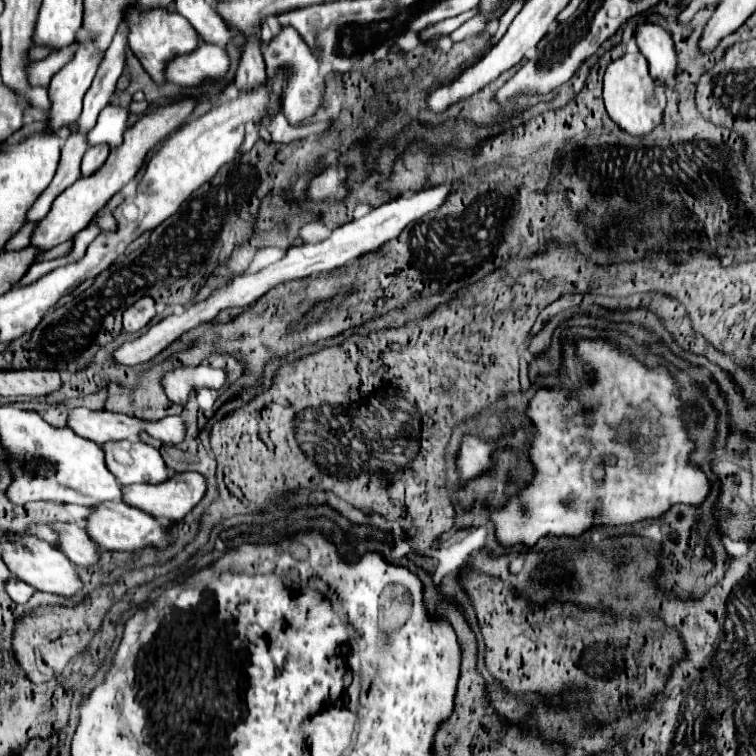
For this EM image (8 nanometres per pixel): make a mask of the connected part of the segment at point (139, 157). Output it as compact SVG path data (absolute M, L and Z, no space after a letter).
M182 100L182 102L176 102L176 104L158 106L158 108L152 108L150 112L146 112L132 128L126 130L122 146L118 146L116 150L110 152L108 160L104 162L104 166L96 174L76 180L72 186L68 186L52 202L52 208L46 214L46 218L42 218L36 224L36 228L32 230L30 244L34 248L40 248L40 250L50 250L50 248L54 248L62 242L72 240L80 230L84 230L90 224L90 220L94 218L94 214L110 200L110 196L114 196L118 190L122 190L136 176L138 168L142 166L146 152L154 144L158 144L162 138L166 138L170 132L174 132L180 126L180 122L194 110L194 104L196 104L194 100Z

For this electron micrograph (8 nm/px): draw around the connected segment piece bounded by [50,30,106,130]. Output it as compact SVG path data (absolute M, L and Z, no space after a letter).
M80 32L78 38L76 38L76 44L78 44L78 50L74 54L74 58L64 66L60 68L54 76L52 76L52 82L50 82L50 96L52 96L52 108L50 108L50 130L58 130L62 128L64 124L68 122L74 122L78 120L80 112L82 112L82 98L84 94L88 92L94 76L96 76L96 70L100 68L100 62L104 60L104 50L96 50L92 44L92 38L88 32Z

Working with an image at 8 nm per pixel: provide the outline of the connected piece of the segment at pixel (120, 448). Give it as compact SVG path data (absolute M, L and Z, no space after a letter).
M112 442L104 444L108 470L122 486L130 484L162 484L172 478L160 452L144 442Z

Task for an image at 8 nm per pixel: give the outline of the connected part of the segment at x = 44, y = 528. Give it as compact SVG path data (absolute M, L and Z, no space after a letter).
M32 524L26 530L26 534L34 536L34 538L40 538L40 540L46 540L48 544L52 544L56 548L56 532L52 532L52 528L48 524Z

